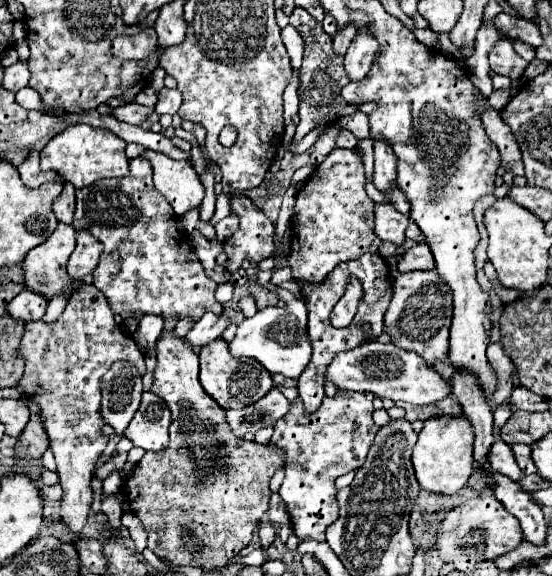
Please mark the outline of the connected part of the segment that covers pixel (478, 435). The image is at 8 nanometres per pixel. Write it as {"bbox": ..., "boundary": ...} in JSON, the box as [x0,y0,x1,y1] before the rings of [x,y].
{"bbox":[453,370,495,472],"boundary":[[[463,370],[455,372],[453,378],[453,396],[459,400],[463,414],[471,420],[475,428],[475,460],[481,468],[491,472],[491,464],[487,462],[487,454],[495,444],[493,438],[493,410],[483,396],[473,374]]]}

